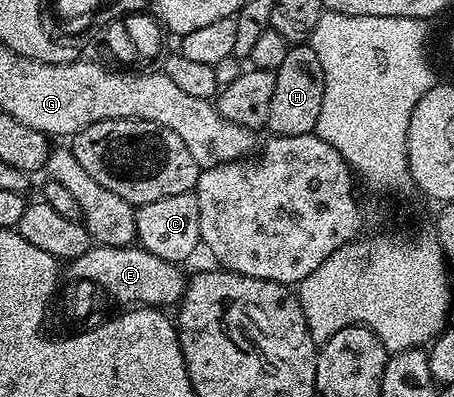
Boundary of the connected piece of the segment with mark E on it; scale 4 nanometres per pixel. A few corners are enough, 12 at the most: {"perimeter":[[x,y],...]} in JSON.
{"perimeter":[[94,243],[69,276],[125,304],[164,309],[186,273],[145,248]]}

